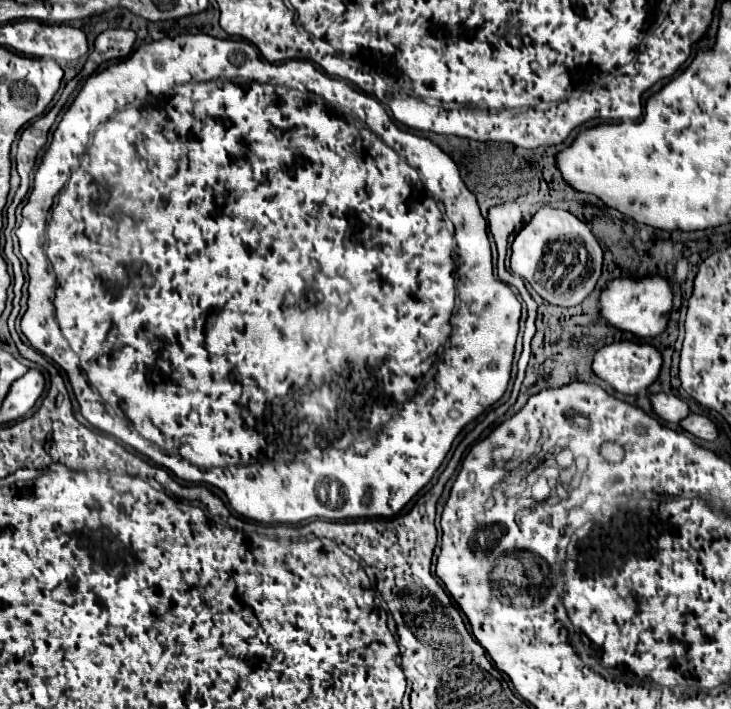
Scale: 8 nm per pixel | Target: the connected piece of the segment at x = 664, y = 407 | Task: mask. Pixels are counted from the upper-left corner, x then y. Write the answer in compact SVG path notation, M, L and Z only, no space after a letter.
M652 394L650 400L652 400L654 412L670 424L680 424L682 418L686 418L690 414L688 404L674 394Z

